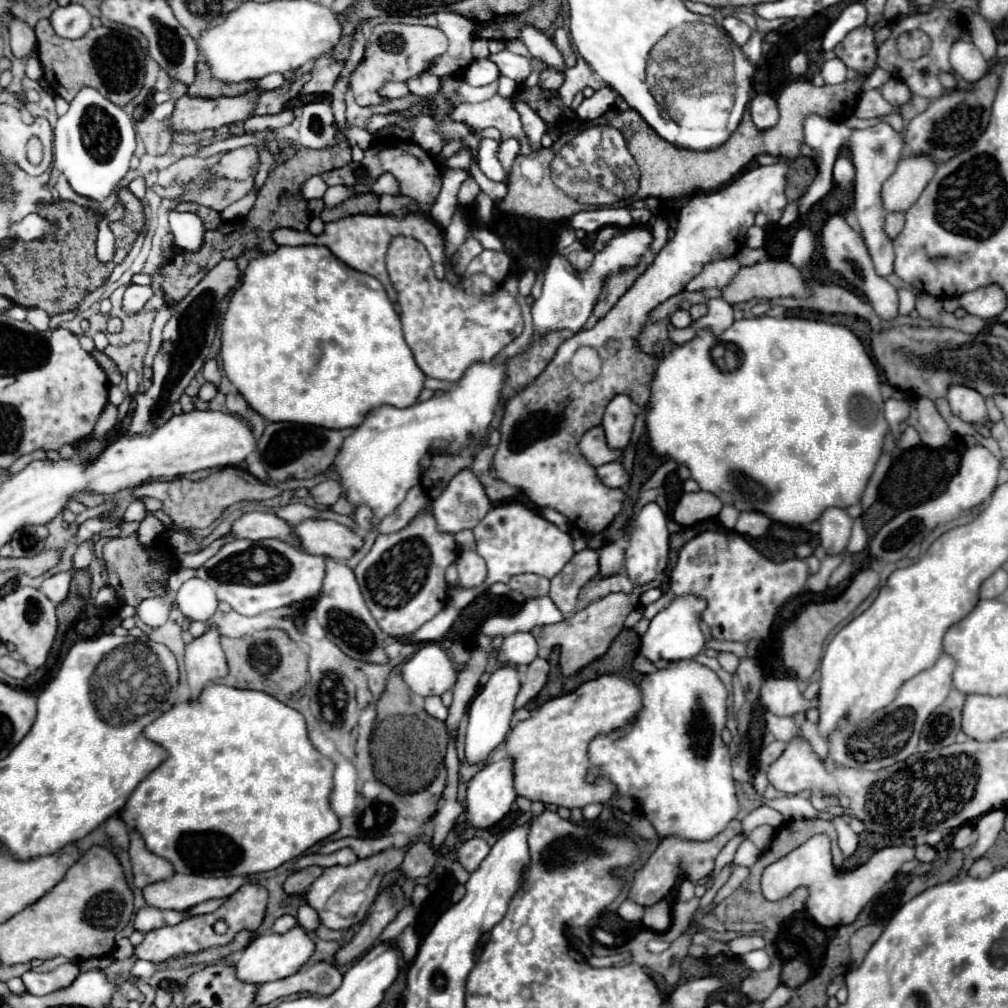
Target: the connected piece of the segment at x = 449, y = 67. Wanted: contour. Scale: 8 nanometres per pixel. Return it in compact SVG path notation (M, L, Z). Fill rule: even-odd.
M438 13L438 27L448 37L448 51L434 61L430 73L438 77L462 75L472 63L472 39L474 39L474 21L464 15Z

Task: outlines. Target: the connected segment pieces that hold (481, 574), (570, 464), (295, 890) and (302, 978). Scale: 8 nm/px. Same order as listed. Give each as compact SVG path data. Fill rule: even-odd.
M460 551L456 559L456 567L460 575L458 585L464 589L480 587L486 579L486 563L480 555L476 555L476 551Z
M780 159L774 165L746 171L730 185L712 191L710 195L698 193L690 197L680 211L674 239L660 249L646 273L620 297L616 307L592 329L584 329L564 341L544 373L506 403L506 413L500 425L502 441L492 463L498 479L520 487L532 503L538 503L538 507L560 511L586 535L596 535L614 521L622 509L626 493L622 489L604 487L600 479L596 479L596 467L580 455L580 435L602 423L606 405L618 393L630 395L640 407L648 403L658 359L636 351L636 335L640 335L640 327L648 323L648 311L654 311L672 295L682 293L706 263L718 261L718 257L728 259L736 255L744 247L744 233L754 225L756 213L762 211L776 223L788 205L784 195L786 173L788 163ZM578 347L592 347L602 359L602 373L590 383L580 383L566 375L570 359Z
M314 865L314 867L306 867L306 869L290 875L290 877L286 879L286 883L284 883L286 895L298 895L300 899L304 899L308 887L322 875L322 871L324 871L322 867L316 867L316 865Z
M326 961L314 963L308 969L300 969L296 975L290 975L280 981L272 983L262 983L256 985L256 995L254 995L254 1005L268 1005L274 999L282 999L294 993L316 993L316 995L330 995L340 987L342 983L342 973Z

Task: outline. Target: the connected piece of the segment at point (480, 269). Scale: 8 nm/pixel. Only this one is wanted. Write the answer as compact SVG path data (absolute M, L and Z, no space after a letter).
M484 249L476 259L472 259L472 263L468 265L464 277L470 277L474 273L486 273L496 283L502 283L504 277L508 275L508 269L510 269L510 257L504 251Z

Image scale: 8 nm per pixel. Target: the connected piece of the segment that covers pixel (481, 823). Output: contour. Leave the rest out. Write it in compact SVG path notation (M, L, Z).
M502 757L500 761L494 761L490 765L486 765L482 771L478 771L474 775L474 779L468 783L468 795L466 795L466 815L468 815L468 823L472 827L492 827L494 823L498 823L512 807L516 799L516 789L514 789L514 759L512 757Z

